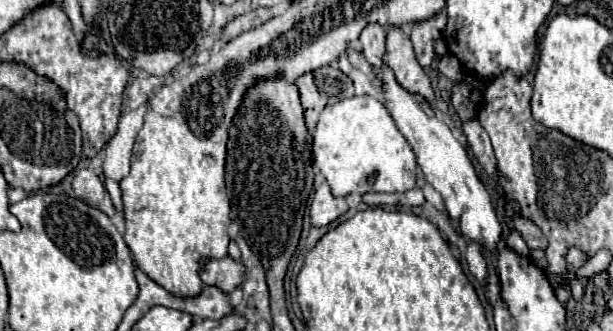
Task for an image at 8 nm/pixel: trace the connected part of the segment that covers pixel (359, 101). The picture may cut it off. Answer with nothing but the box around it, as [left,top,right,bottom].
[314,95,416,197]

